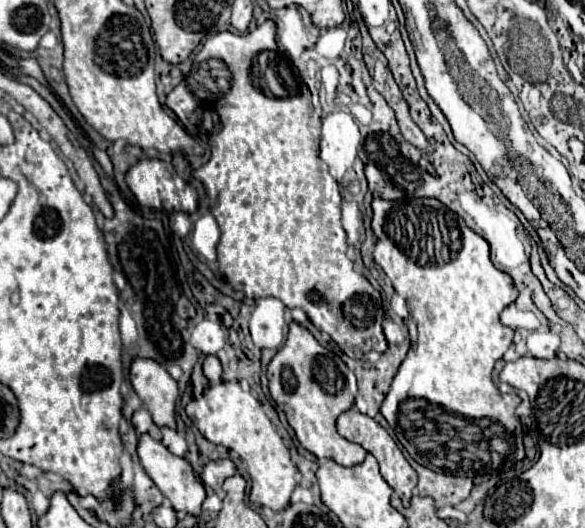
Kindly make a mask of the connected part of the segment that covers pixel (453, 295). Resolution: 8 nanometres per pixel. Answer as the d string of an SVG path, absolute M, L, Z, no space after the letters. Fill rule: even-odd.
M374 199L372 209L372 231L378 237L374 261L392 281L393 298L397 296L405 300L406 316L408 313L409 316L404 323L408 328L411 344L382 403L382 415L386 417L410 457L428 469L436 469L438 473L476 477L494 475L500 473L504 467L514 467L516 461L524 459L522 427L518 417L514 415L514 409L519 406L521 399L514 392L500 393L490 375L494 363L506 353L514 337L514 331L502 325L498 319L500 311L506 305L514 303L518 297L512 277L492 265L488 241L474 233L464 223L464 219L460 219L438 199ZM488 421L502 423L502 435L482 435L482 431L488 429Z

